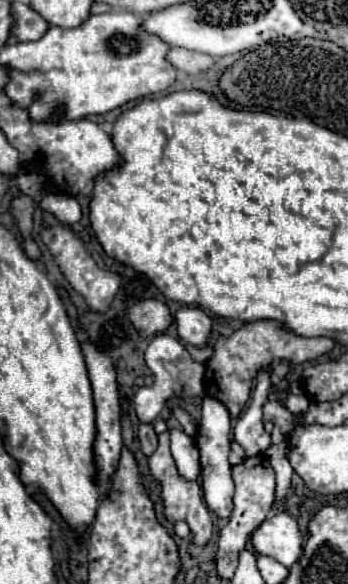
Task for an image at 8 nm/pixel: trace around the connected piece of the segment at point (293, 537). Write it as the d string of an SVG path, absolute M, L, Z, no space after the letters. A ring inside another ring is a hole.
M284 512L272 514L252 532L250 548L256 554L270 556L290 568L302 552L302 536L298 524Z

